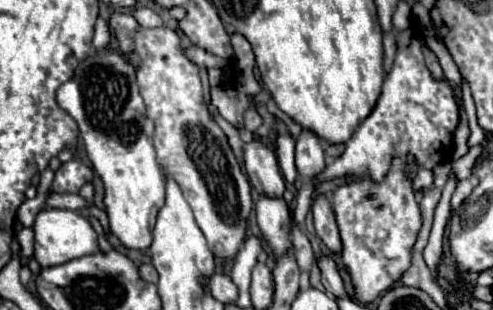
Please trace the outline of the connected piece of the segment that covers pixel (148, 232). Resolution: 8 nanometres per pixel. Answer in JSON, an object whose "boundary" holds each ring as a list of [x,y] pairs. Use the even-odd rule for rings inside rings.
{"boundary":[[[108,44],[102,52],[88,54],[76,68],[70,80],[66,80],[56,94],[58,106],[70,114],[78,128],[80,136],[86,146],[86,154],[94,166],[94,172],[104,182],[104,204],[110,218],[110,230],[114,236],[120,238],[120,242],[126,248],[134,250],[146,250],[152,244],[152,230],[158,216],[158,210],[164,206],[164,190],[166,182],[162,180],[162,172],[156,164],[156,150],[154,150],[154,122],[150,122],[138,84],[136,84],[136,70],[128,56],[124,56],[120,50],[112,50]]]}

